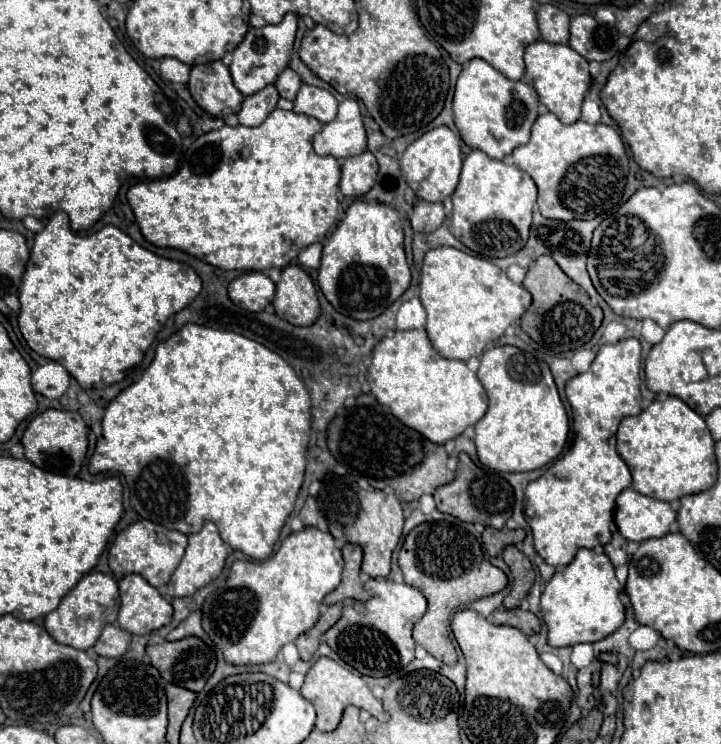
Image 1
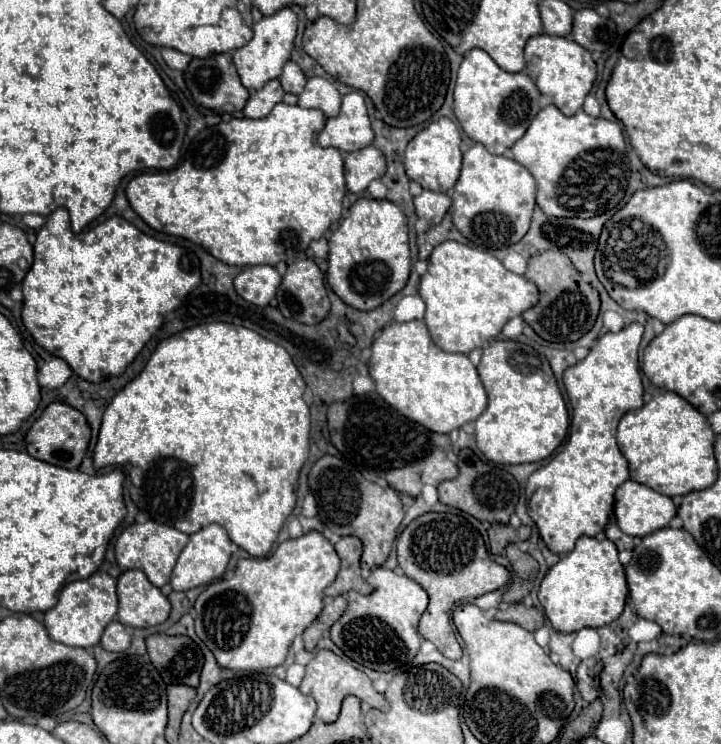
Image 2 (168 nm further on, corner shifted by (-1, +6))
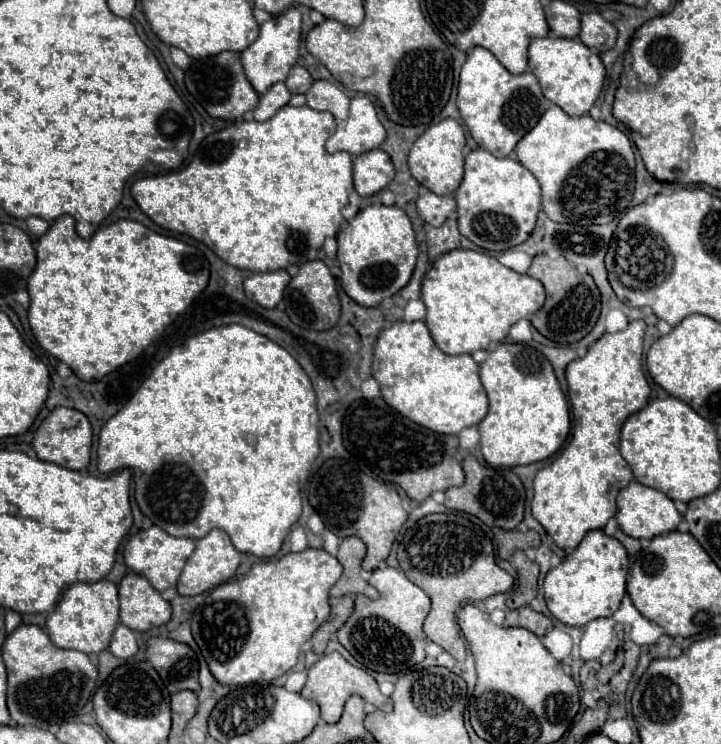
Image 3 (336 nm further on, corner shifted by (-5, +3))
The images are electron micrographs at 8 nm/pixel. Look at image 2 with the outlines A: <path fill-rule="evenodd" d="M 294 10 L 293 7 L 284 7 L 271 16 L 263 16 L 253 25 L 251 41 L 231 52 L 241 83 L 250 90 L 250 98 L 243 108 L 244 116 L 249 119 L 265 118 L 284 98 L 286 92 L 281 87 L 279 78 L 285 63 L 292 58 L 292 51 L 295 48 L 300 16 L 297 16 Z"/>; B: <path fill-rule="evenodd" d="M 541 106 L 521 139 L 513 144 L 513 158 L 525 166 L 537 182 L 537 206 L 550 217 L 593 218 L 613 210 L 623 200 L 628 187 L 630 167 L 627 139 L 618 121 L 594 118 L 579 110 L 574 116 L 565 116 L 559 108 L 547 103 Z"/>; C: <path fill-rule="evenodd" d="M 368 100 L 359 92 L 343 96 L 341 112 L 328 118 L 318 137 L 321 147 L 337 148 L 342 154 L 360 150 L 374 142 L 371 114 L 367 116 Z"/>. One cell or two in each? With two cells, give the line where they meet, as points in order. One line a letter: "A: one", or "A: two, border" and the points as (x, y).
A: two, border (278, 79), (271, 79), (258, 89), (250, 91)
B: one
C: one

